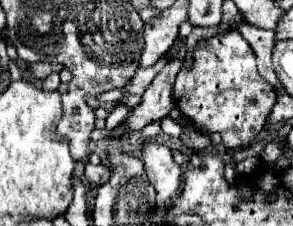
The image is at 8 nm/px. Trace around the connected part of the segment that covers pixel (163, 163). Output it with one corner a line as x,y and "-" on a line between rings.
153,141
143,143
141,161
145,163
145,173
149,183
157,191
157,205
165,207
173,195
181,189
181,169
175,165
171,149

